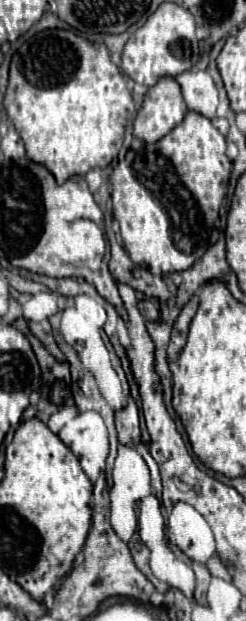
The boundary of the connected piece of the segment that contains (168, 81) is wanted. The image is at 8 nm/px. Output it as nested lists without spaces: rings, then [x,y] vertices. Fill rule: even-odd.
[[[162,77],[144,95],[144,103],[134,121],[134,137],[144,143],[160,141],[182,121],[186,109],[180,85],[172,77]]]

